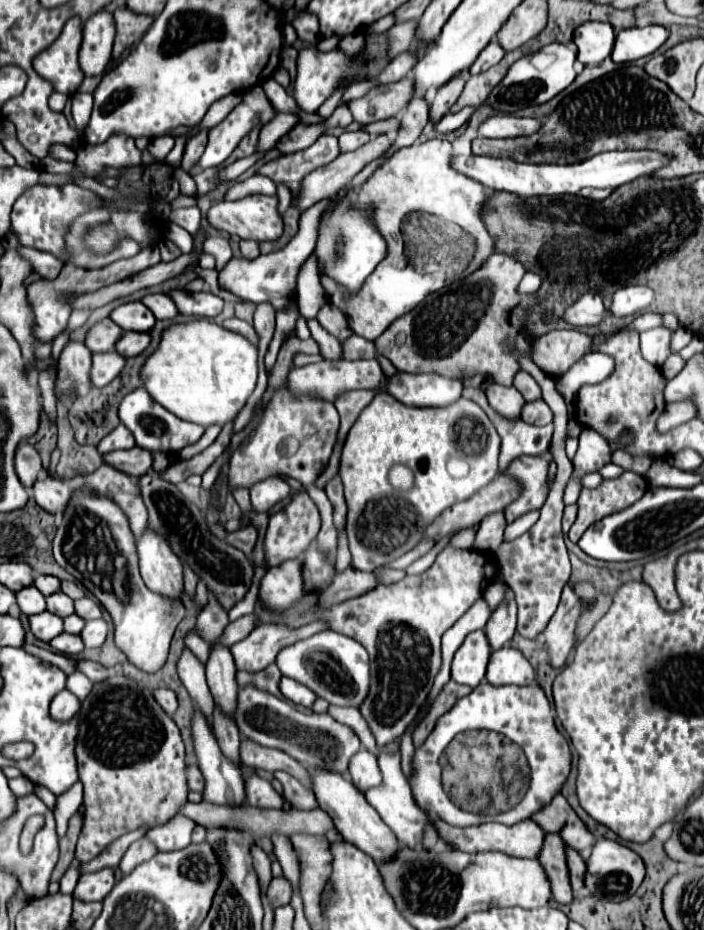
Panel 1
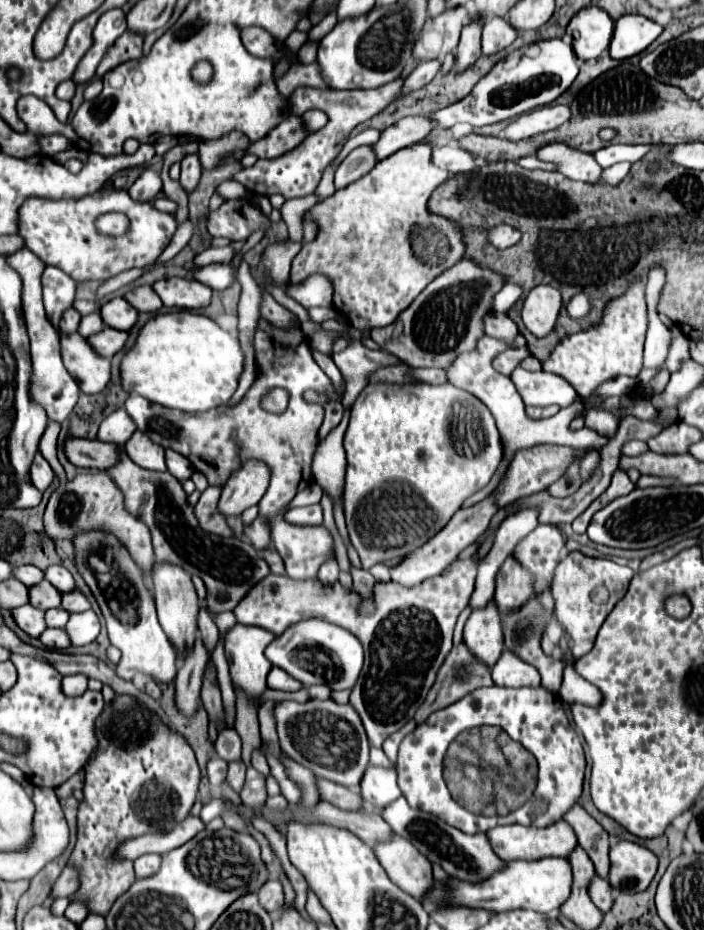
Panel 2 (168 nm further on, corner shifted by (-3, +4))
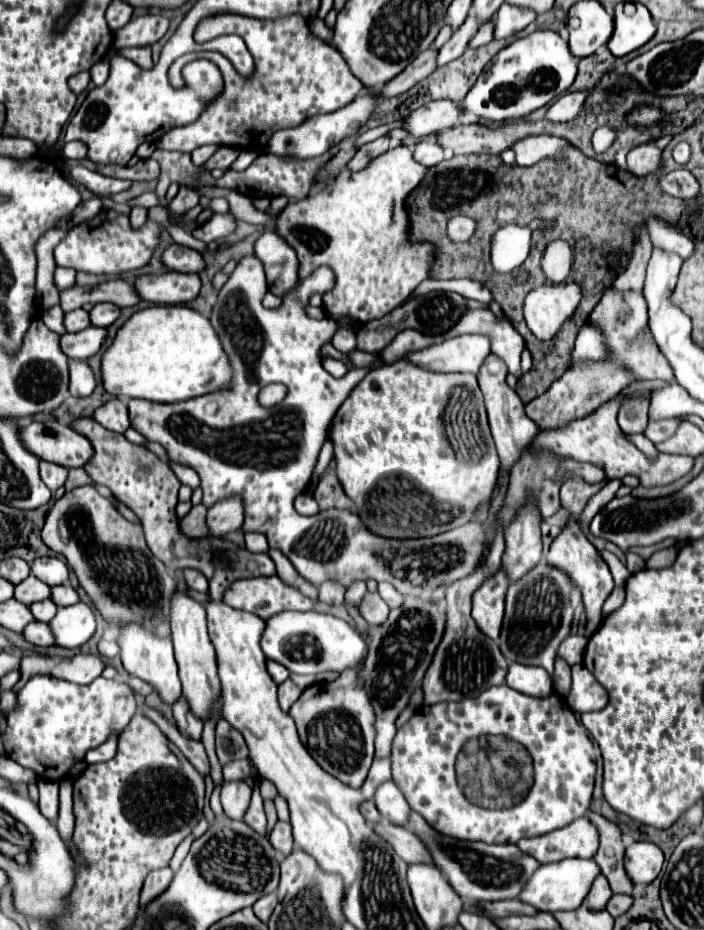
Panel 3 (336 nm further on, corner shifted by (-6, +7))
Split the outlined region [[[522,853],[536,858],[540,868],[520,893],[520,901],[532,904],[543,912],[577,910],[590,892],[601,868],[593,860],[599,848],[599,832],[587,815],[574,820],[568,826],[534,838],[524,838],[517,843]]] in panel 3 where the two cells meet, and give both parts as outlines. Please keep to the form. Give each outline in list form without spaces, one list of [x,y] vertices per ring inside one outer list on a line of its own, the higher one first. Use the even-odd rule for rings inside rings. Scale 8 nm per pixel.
[[[587,815],[568,826],[517,843],[522,853],[536,858],[541,865],[568,858],[593,859],[599,848],[599,832]]]
[[[568,858],[551,864],[540,865],[520,893],[520,901],[532,904],[543,912],[577,910],[590,892],[601,868],[593,859]]]

